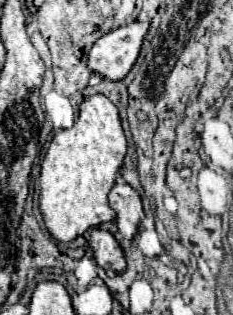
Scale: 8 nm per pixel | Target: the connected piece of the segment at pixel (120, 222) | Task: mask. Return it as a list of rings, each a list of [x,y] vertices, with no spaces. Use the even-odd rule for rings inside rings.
[[[116,182],[108,194],[108,202],[116,212],[116,224],[122,238],[132,240],[144,218],[140,194],[126,182]]]

